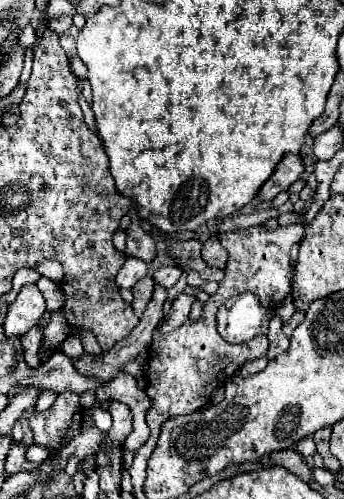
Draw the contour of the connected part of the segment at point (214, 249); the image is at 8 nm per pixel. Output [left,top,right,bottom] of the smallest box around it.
[201,236,227,268]

